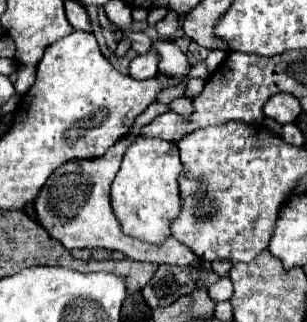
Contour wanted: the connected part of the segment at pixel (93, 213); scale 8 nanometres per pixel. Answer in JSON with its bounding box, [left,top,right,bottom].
[35,137,199,265]

